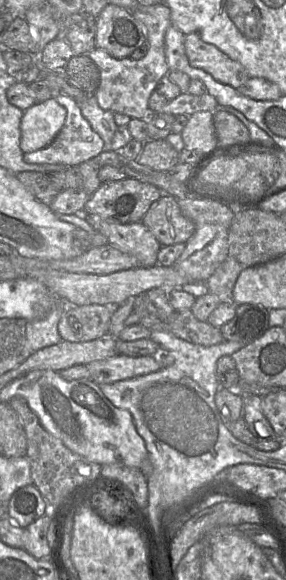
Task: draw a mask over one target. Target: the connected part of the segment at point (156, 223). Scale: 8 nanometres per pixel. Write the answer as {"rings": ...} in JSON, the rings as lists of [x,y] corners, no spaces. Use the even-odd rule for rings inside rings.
{"rings":[[[162,194],[151,205],[141,222],[161,246],[185,244],[195,231],[193,221],[182,214],[178,200],[169,194]]]}

